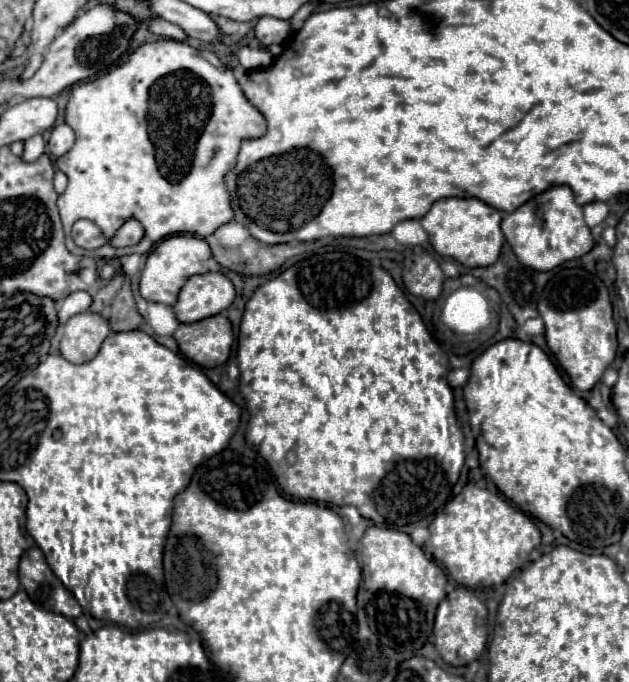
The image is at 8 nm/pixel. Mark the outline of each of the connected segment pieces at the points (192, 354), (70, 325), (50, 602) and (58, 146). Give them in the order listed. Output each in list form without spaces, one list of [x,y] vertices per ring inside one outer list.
[[[224,314],[204,318],[194,324],[180,324],[174,332],[180,352],[202,368],[222,366],[234,342],[232,324]]]
[[[84,312],[76,314],[64,324],[64,336],[60,340],[60,354],[72,364],[90,362],[104,338],[110,334],[110,326],[100,314]]]
[[[38,546],[30,548],[22,556],[18,576],[22,588],[36,606],[62,614],[66,618],[76,618],[82,614],[82,608],[76,602],[74,594],[62,586],[62,582],[46,564],[46,558]]]
[[[58,124],[52,128],[50,140],[48,140],[48,152],[54,156],[62,156],[74,146],[74,140],[76,140],[74,130],[68,124]]]

